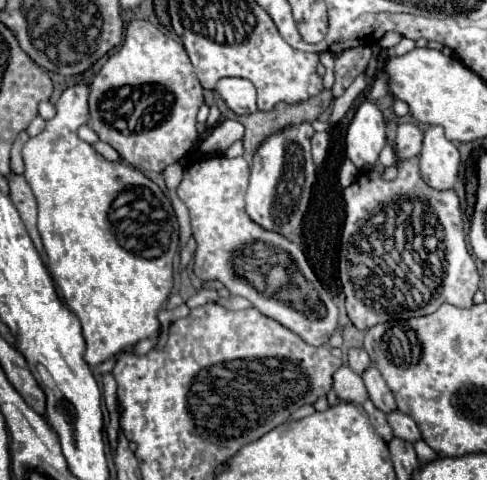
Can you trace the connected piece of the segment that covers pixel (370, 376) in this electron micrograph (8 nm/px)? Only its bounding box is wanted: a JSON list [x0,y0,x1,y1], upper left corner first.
[363,367,397,413]

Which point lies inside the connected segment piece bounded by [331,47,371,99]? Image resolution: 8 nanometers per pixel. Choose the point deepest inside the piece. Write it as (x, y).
(350, 64)

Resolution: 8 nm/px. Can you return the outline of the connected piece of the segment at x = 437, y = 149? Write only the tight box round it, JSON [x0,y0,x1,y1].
[419,125,459,191]

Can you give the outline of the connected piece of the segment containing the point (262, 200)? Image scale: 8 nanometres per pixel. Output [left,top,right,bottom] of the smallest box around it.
[245,121,315,235]

